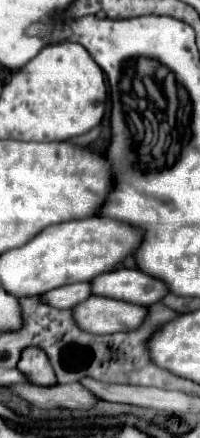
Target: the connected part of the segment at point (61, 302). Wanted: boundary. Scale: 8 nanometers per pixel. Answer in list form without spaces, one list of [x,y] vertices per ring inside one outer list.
[[[72,283],[72,285],[64,285],[64,287],[58,287],[50,293],[46,293],[42,299],[46,299],[46,303],[50,303],[52,307],[72,309],[78,303],[86,301],[90,295],[92,295],[90,283]]]

